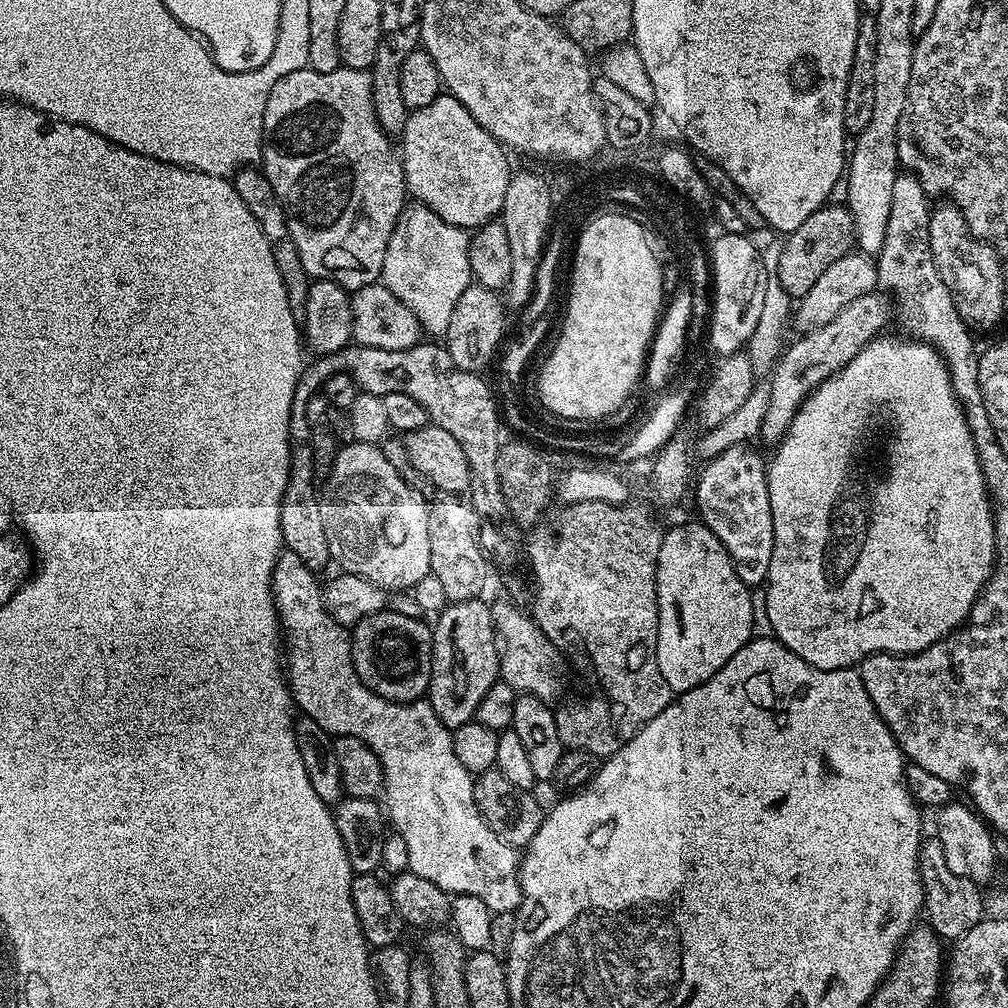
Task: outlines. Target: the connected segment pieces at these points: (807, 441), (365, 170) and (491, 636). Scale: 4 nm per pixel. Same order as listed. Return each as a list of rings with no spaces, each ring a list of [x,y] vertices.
[[[881,334],[876,339],[871,340],[861,352],[854,354],[854,358],[850,358],[847,366],[842,370],[838,370],[828,380],[823,380],[804,399],[804,404],[794,414],[784,439],[775,445],[773,452],[776,453],[773,454],[772,460],[770,456],[770,463],[767,465],[770,510],[774,518],[774,554],[770,558],[768,578],[762,588],[762,591],[764,591],[764,612],[768,615],[769,626],[776,631],[773,632],[775,639],[785,644],[794,654],[798,654],[798,658],[810,662],[810,666],[821,668],[827,672],[859,665],[860,661],[865,660],[868,656],[873,656],[876,652],[895,652],[897,654],[921,652],[929,648],[931,644],[936,644],[938,641],[943,640],[945,636],[952,635],[957,628],[961,627],[971,617],[972,607],[976,605],[976,599],[984,591],[984,586],[987,584],[988,579],[992,577],[996,567],[996,524],[992,520],[992,502],[988,495],[988,487],[984,481],[984,467],[980,464],[978,450],[974,446],[974,438],[970,434],[970,426],[964,417],[964,408],[958,402],[958,398],[952,389],[950,374],[948,373],[948,368],[944,365],[944,359],[929,344],[925,344],[922,340],[911,338],[895,340],[894,337],[888,335]]]
[[[341,66],[338,70],[330,70],[330,74],[316,72],[312,67],[298,70],[294,74],[286,74],[270,90],[270,98],[266,98],[266,110],[264,111],[264,139],[262,143],[262,171],[264,177],[270,182],[274,194],[284,207],[284,213],[288,216],[287,239],[292,239],[296,247],[296,256],[304,267],[304,272],[312,280],[333,280],[338,286],[355,290],[375,284],[381,279],[386,262],[386,246],[390,246],[390,234],[394,234],[394,226],[406,207],[406,189],[404,186],[404,165],[401,157],[392,149],[393,137],[382,130],[378,122],[378,114],[374,110],[372,101],[372,74],[371,71],[362,68],[346,68]]]
[[[477,598],[475,600],[458,600],[449,603],[448,607],[443,608],[440,613],[435,617],[436,624],[431,625],[432,629],[432,677],[428,683],[428,691],[426,693],[426,699],[429,706],[434,710],[434,714],[438,714],[438,718],[443,722],[449,730],[454,730],[458,726],[463,724],[473,723],[476,715],[476,707],[480,704],[480,699],[487,694],[488,691],[496,685],[500,674],[500,649],[498,647],[498,637],[496,634],[495,622],[492,620],[491,607],[486,603],[483,604],[483,599]]]

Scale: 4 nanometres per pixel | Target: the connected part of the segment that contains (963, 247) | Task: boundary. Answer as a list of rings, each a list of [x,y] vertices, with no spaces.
[[[940,202],[930,211],[930,254],[934,254],[934,266],[938,266],[938,274],[942,274],[942,282],[950,290],[956,303],[956,309],[969,329],[977,333],[988,332],[1000,324],[1004,316],[1004,268],[1000,265],[1001,253],[991,248],[985,240],[980,240],[968,229],[964,216],[951,202]]]

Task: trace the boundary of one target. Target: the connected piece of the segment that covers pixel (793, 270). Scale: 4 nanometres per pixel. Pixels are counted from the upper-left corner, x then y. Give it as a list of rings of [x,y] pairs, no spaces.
[[[837,203],[821,205],[797,230],[785,237],[787,243],[781,245],[774,278],[789,296],[798,300],[807,294],[832,262],[853,251],[855,239],[853,216],[849,214],[847,207]]]

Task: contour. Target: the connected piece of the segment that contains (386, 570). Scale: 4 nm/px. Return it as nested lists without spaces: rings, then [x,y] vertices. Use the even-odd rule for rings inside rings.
[[[348,442],[348,445],[341,447],[336,454],[336,461],[332,463],[330,471],[327,473],[328,481],[319,489],[318,497],[322,512],[323,529],[326,530],[326,539],[329,542],[329,554],[331,559],[337,564],[341,564],[344,572],[349,572],[355,576],[366,578],[370,582],[374,582],[379,588],[385,590],[410,590],[418,582],[422,582],[422,578],[430,575],[432,567],[430,566],[430,514],[428,513],[429,501],[424,500],[424,492],[419,488],[411,488],[409,484],[404,483],[402,474],[398,474],[398,470],[394,470],[394,466],[390,466],[390,462],[386,458],[383,447],[375,444],[362,444],[359,442]]]

